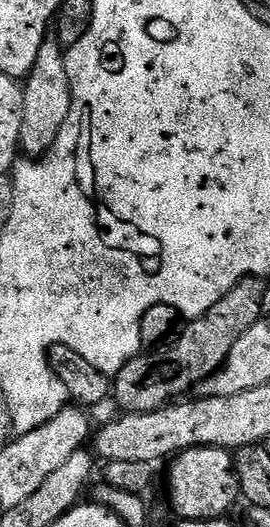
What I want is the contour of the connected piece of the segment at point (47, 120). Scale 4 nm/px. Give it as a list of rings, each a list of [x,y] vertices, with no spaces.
[[[43,46],[39,50],[38,61],[30,75],[25,77],[22,89],[22,125],[18,143],[21,151],[30,158],[41,158],[49,152],[56,142],[60,126],[68,118],[70,109],[70,79],[66,73],[66,61],[63,53],[54,48]]]

